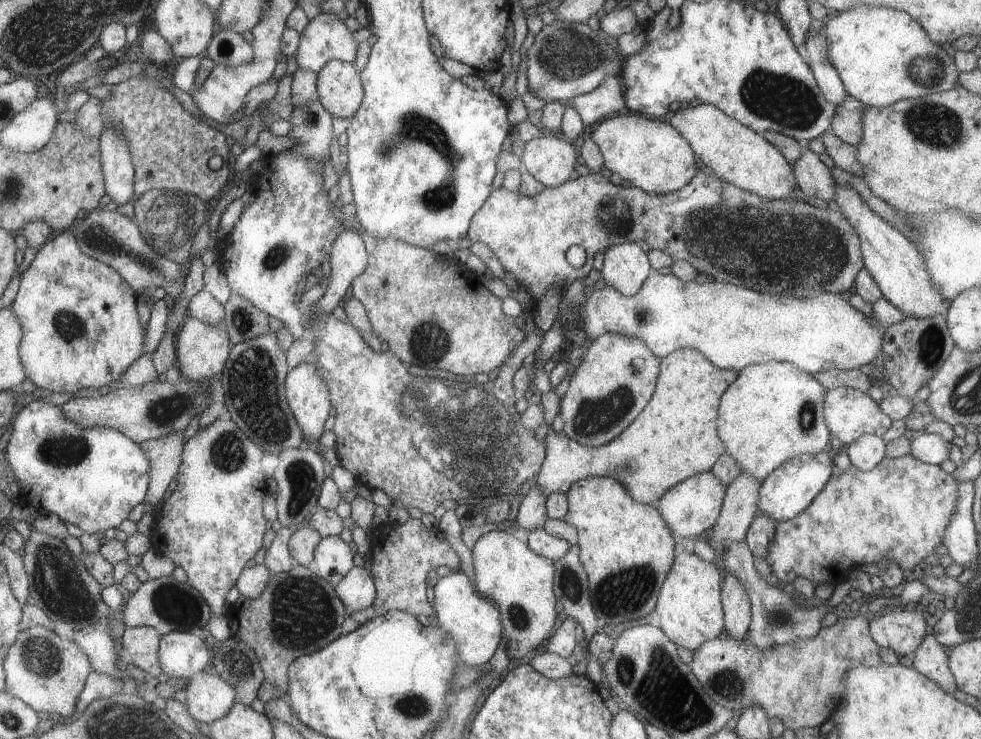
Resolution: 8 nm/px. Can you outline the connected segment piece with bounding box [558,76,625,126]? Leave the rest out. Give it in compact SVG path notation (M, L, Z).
M609 76L609 78L603 78L601 84L591 92L558 101L565 104L571 102L577 114L579 114L582 124L588 126L599 120L601 116L619 112L621 108L625 107L623 96L623 87L619 77Z

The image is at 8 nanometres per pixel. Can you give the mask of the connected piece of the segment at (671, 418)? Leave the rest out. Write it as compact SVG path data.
M693 348L672 350L662 359L663 366L658 366L659 390L653 389L647 410L609 444L597 448L581 446L548 427L543 439L546 458L534 480L545 498L554 492L566 494L578 480L609 477L622 483L635 502L648 505L687 477L710 472L715 461L726 452L718 434L718 402L738 377L738 371L716 367Z

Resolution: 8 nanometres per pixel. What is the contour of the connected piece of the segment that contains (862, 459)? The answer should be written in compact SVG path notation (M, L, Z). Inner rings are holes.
M862 434L845 447L850 464L859 470L871 470L886 456L886 441L875 434Z

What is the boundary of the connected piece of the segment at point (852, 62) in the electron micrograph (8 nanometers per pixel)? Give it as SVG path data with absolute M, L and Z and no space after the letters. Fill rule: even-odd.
M855 6L853 10L841 10L841 12L837 11L837 14L835 14L833 18L829 18L829 20L825 22L825 24L821 27L820 32L823 34L823 38L825 38L825 44L827 44L827 48L825 48L825 50L827 50L827 60L829 60L829 64L837 70L839 78L842 79L843 88L846 90L846 94L849 94L849 96L855 98L855 100L858 100L866 107L871 106L885 108L886 106L889 106L901 99L919 98L931 93L948 91L959 85L961 72L959 72L953 58L949 57L947 52L945 52L946 46L941 46L937 43L931 42L931 40L927 38L926 31L923 30L921 24L914 18L911 18L911 15L906 12L890 8Z

